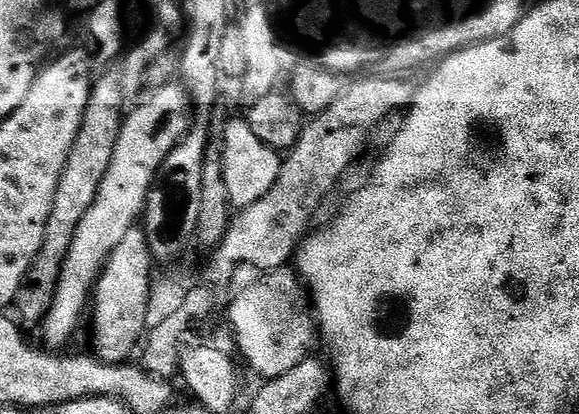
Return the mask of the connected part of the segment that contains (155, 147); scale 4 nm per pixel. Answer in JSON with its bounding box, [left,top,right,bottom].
[40,82,192,349]

